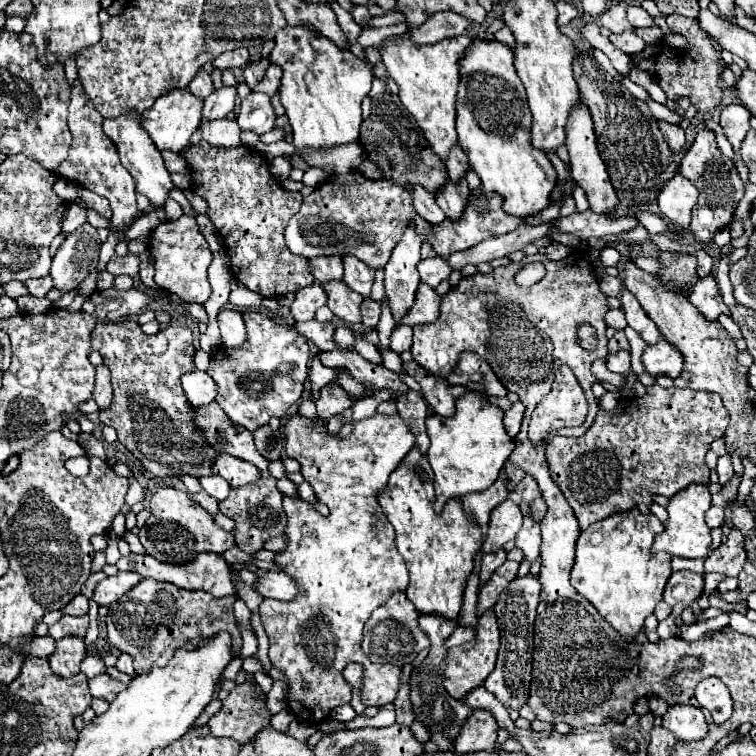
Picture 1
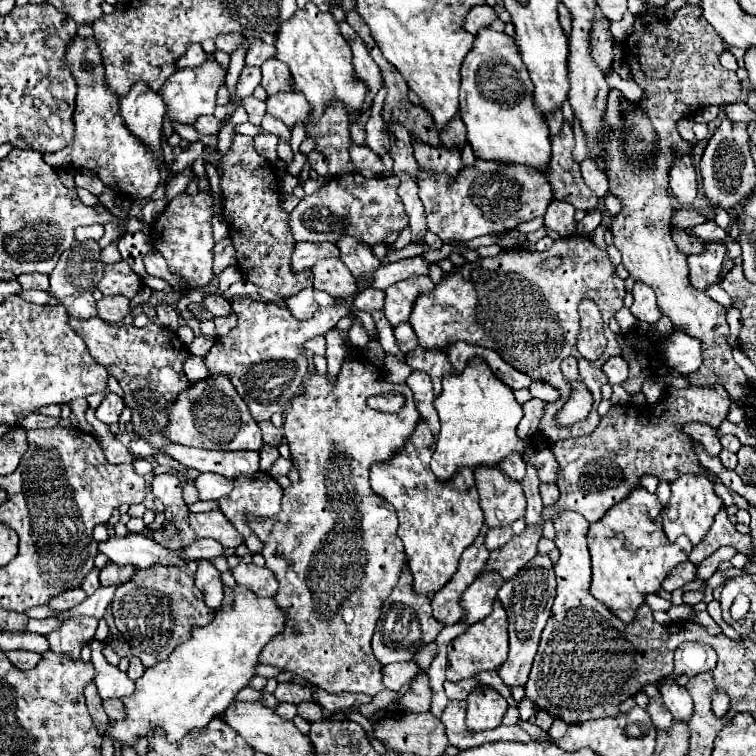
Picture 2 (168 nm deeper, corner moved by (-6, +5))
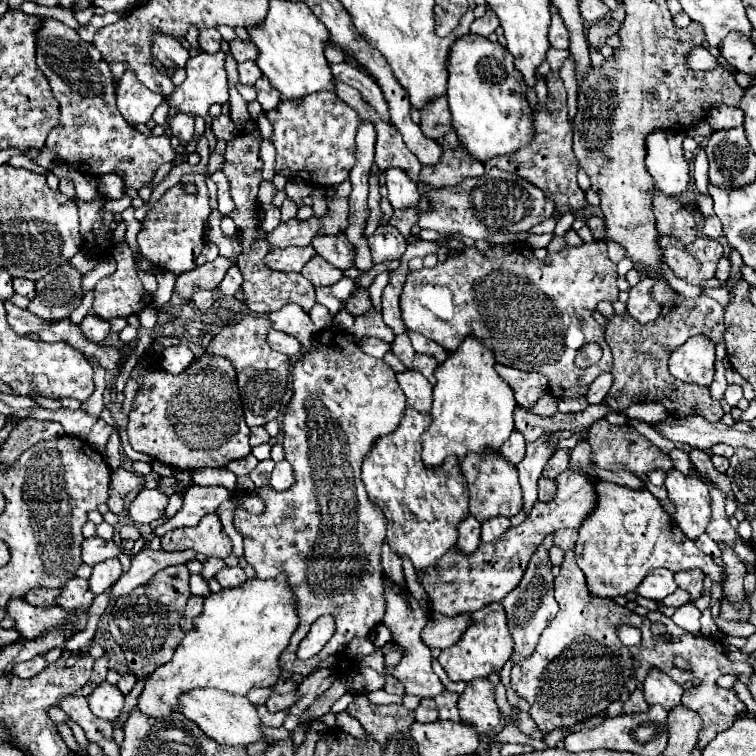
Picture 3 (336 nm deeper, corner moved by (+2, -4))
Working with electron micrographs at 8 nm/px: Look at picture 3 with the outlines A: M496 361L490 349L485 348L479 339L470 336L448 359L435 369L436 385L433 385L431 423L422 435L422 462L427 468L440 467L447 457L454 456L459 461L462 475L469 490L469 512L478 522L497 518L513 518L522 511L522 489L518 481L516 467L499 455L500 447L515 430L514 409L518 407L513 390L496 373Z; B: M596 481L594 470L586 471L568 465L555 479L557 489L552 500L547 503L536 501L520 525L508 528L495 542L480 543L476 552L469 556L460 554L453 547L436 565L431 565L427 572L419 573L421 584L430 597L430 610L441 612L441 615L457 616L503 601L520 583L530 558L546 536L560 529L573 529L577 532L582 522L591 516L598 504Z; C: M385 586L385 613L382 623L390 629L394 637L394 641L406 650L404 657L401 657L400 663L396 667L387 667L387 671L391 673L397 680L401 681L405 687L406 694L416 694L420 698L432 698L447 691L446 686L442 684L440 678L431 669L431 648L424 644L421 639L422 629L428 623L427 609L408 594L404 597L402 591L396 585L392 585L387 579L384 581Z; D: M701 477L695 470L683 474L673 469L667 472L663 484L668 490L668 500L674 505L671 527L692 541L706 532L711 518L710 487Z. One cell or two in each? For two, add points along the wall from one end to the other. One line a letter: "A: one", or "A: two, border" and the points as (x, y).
A: two, border (498, 453), (495, 451), (488, 454), (471, 453), (458, 460)
B: one
C: one
D: one

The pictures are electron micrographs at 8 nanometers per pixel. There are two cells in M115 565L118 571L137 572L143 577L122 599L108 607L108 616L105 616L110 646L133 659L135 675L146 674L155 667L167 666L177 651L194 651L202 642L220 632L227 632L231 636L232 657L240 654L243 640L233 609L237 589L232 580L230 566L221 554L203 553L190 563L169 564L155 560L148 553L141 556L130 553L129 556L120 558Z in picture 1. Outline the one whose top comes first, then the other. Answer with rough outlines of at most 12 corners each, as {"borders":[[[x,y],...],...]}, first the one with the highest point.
{"borders":[[[148,553],[122,557],[118,571],[170,582],[216,598],[237,595],[221,554],[203,553],[186,564]],[[143,578],[108,607],[135,675],[220,632],[243,643],[237,595]]]}

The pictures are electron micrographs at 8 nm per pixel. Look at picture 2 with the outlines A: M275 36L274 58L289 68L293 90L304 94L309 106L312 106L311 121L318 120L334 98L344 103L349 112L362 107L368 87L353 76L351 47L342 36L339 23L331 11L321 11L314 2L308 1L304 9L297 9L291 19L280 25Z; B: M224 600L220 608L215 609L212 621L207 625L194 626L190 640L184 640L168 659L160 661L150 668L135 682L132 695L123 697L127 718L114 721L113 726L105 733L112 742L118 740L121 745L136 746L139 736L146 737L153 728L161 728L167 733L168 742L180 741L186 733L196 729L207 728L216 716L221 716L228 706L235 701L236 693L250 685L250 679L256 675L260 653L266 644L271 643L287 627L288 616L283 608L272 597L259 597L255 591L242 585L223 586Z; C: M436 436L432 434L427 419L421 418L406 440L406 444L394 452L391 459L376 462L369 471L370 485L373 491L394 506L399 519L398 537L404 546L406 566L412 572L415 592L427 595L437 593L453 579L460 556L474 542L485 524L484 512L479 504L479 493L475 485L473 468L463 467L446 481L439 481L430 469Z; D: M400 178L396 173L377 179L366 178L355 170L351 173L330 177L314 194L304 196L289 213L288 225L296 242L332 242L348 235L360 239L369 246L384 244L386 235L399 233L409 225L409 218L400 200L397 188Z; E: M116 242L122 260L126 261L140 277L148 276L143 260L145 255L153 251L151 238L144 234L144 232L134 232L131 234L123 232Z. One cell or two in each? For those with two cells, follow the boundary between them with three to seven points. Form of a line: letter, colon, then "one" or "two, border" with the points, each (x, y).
A: one
B: one
C: one
D: one
E: one

